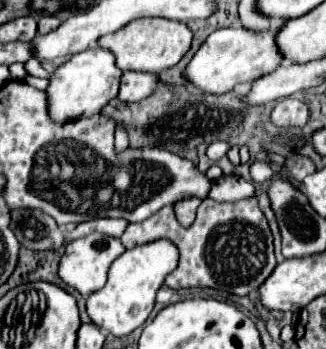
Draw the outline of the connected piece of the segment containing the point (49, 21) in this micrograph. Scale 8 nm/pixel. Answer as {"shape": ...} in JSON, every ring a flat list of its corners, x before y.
{"shape":[[44,16,44,18,38,20,38,34,44,36,44,34,56,30,58,26,60,26,60,20,56,16]]}

